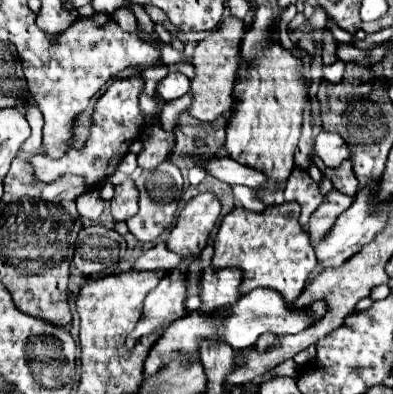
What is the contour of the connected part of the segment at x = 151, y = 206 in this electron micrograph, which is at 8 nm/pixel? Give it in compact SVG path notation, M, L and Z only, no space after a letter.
M161 162L155 170L143 170L141 176L135 180L137 190L139 190L139 212L137 216L127 220L129 232L139 240L139 242L151 242L163 234L163 230L173 222L177 202L181 198L181 188L183 188L183 176L179 168L173 162Z

